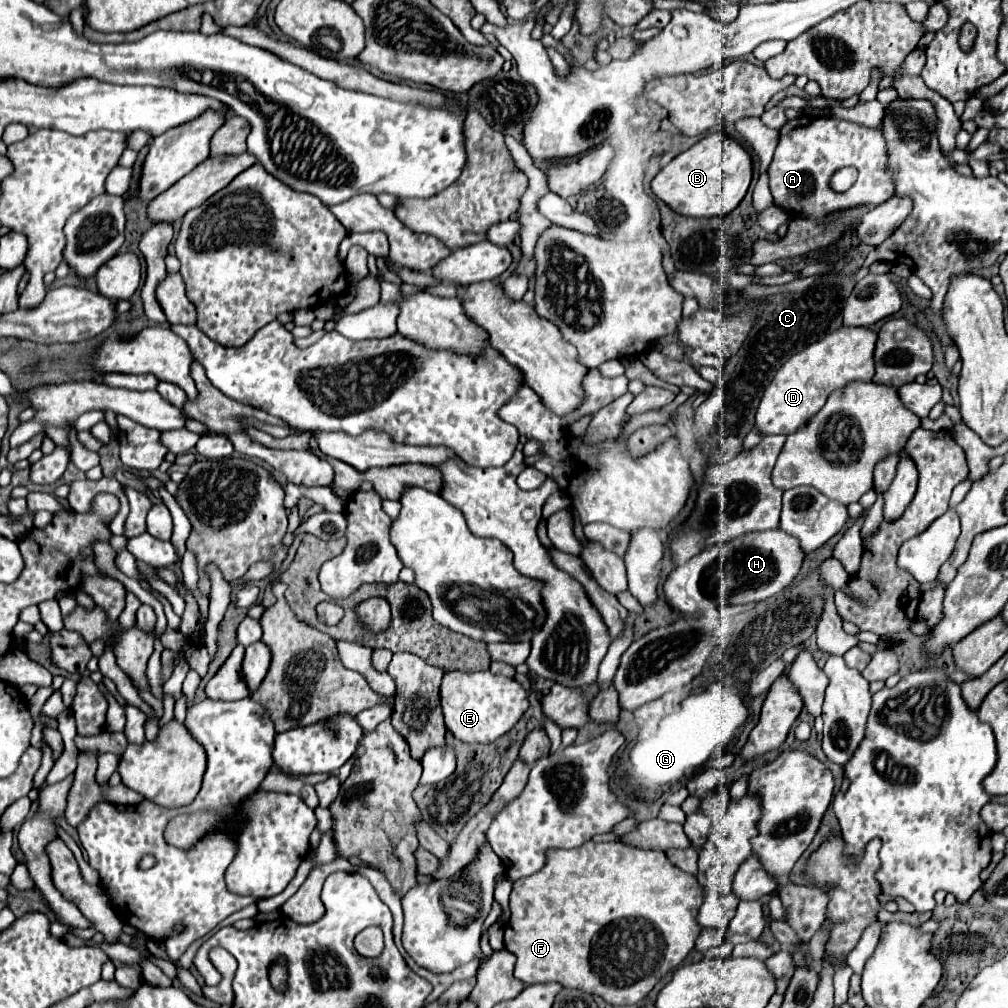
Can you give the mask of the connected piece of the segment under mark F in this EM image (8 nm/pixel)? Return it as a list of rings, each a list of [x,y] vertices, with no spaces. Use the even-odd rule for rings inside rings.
[[[587,842],[571,850],[551,852],[543,872],[513,882],[509,904],[511,918],[503,924],[505,948],[517,956],[515,976],[525,986],[557,982],[601,996],[613,1006],[625,1006],[643,1000],[695,946],[701,934],[697,914],[703,904],[703,888],[695,876],[671,864],[665,852],[631,848],[623,842]]]

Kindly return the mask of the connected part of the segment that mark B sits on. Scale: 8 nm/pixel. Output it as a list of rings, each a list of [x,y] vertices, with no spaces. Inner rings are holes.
[[[713,132],[693,144],[689,150],[673,158],[651,182],[653,194],[663,200],[673,212],[689,218],[727,216],[739,206],[751,184],[751,156],[733,138],[723,132]]]

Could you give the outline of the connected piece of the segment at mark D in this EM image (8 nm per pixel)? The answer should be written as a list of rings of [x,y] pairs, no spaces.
[[[839,328],[839,332],[825,334],[815,344],[797,352],[787,360],[773,382],[767,386],[761,404],[755,414],[755,430],[761,436],[769,434],[795,434],[799,428],[823,408],[827,396],[845,388],[851,382],[869,382],[875,374],[871,364],[871,352],[875,350],[877,334],[871,328]]]

